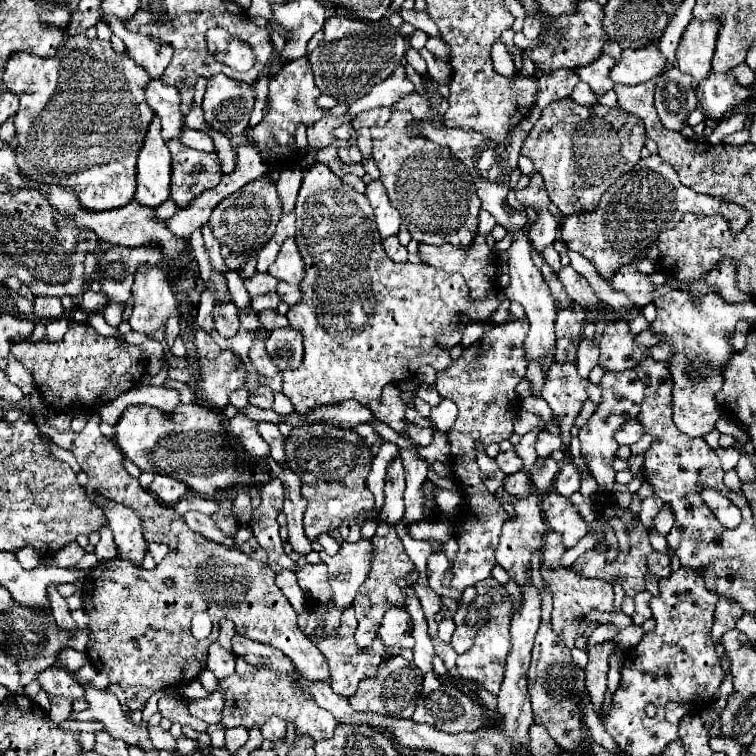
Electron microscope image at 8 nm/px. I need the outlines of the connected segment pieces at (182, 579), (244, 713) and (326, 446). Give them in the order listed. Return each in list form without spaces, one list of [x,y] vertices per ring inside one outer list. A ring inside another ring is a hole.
[[[30,408],[28,414],[34,416],[34,420],[42,428],[42,432],[48,434],[60,448],[66,448],[76,456],[80,468],[88,474],[86,492],[90,498],[92,498],[92,494],[100,494],[104,498],[132,508],[136,512],[136,516],[140,516],[140,520],[142,520],[146,542],[162,542],[170,548],[166,558],[154,570],[144,570],[128,560],[106,560],[106,562],[100,562],[98,566],[94,566],[92,570],[88,570],[86,580],[84,580],[84,590],[82,590],[84,612],[90,618],[90,636],[88,636],[90,640],[86,646],[88,660],[100,674],[106,674],[110,678],[110,682],[118,682],[122,686],[122,690],[126,692],[130,710],[144,710],[148,698],[152,694],[156,694],[158,690],[182,688],[182,686],[198,680],[196,676],[200,676],[200,672],[206,668],[208,648],[216,641],[218,634],[218,631],[213,630],[210,636],[201,640],[192,635],[190,618],[194,616],[194,612],[202,612],[202,610],[208,612],[210,616],[216,616],[216,626],[218,626],[218,620],[228,618],[236,624],[236,632],[240,632],[248,638],[272,644],[278,650],[282,650],[296,664],[296,668],[302,672],[302,676],[306,680],[310,680],[310,682],[322,680],[328,684],[328,664],[326,664],[322,652],[300,632],[300,628],[296,624],[296,612],[290,606],[290,602],[286,600],[286,596],[280,592],[280,588],[274,584],[274,572],[272,572],[272,568],[268,568],[268,564],[256,562],[256,560],[248,558],[244,552],[226,548],[222,544],[216,544],[216,542],[192,532],[182,522],[182,516],[176,514],[174,508],[164,506],[156,498],[152,498],[152,494],[146,492],[138,484],[138,480],[134,480],[124,470],[124,466],[122,466],[124,456],[122,456],[120,448],[116,448],[116,444],[100,432],[100,428],[98,428],[100,416],[96,410],[88,414],[88,424],[84,426],[82,432],[62,432],[62,430],[48,428],[46,426],[46,416],[48,416],[46,408],[42,408],[42,410]]]
[[[260,666],[252,676],[234,673],[224,680],[220,680],[218,686],[226,694],[224,716],[220,722],[226,728],[262,726],[272,714],[276,714],[276,716],[284,718],[286,722],[292,722],[296,732],[300,732],[300,734],[310,734],[314,740],[328,740],[328,738],[332,738],[332,732],[338,724],[328,710],[322,710],[314,702],[314,698],[294,678],[290,678],[290,674],[278,676],[278,674],[274,674],[274,670],[266,670],[264,666]]]
[[[308,424],[294,428],[286,438],[286,464],[302,478],[302,496],[308,502],[304,530],[310,540],[318,540],[328,530],[338,530],[344,520],[354,520],[374,508],[374,496],[366,488],[372,454],[356,430],[330,424]]]

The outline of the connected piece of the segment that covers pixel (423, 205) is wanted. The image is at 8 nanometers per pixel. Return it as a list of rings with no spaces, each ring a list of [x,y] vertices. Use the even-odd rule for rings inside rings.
[[[392,112],[392,118],[382,128],[372,128],[372,156],[380,170],[380,182],[384,184],[390,204],[400,212],[402,222],[406,224],[408,232],[414,240],[426,242],[426,244],[454,244],[454,246],[468,246],[476,234],[478,228],[478,212],[480,212],[480,198],[476,196],[476,190],[472,188],[472,178],[468,176],[468,170],[456,156],[450,154],[448,148],[442,148],[426,138],[410,136],[404,128],[406,124],[414,120],[410,112]]]

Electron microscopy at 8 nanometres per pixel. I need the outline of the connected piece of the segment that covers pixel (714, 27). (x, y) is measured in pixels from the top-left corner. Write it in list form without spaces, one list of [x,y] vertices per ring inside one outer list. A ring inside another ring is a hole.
[[[692,20],[682,34],[676,50],[676,66],[680,72],[690,74],[696,82],[704,80],[704,76],[710,74],[710,60],[714,54],[718,28],[718,20]]]

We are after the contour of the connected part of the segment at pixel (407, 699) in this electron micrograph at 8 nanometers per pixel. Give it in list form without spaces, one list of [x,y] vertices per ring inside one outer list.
[[[392,656],[378,666],[374,678],[366,678],[358,684],[356,694],[348,698],[348,702],[356,712],[378,712],[392,718],[410,718],[417,705],[415,702],[421,696],[423,678],[424,675],[412,666],[412,662],[406,662],[402,656]]]

